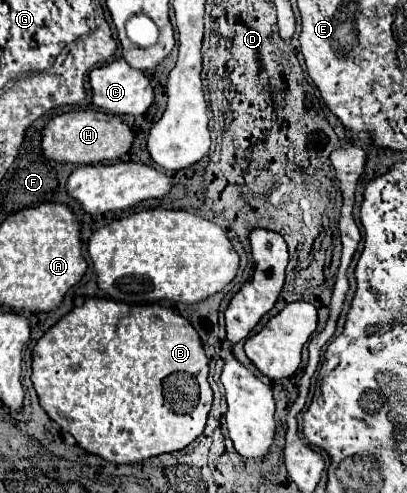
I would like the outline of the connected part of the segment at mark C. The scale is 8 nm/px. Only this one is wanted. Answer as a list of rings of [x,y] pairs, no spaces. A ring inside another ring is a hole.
[[[123,59],[111,61],[89,73],[89,85],[93,95],[93,105],[109,115],[143,115],[153,103],[153,87],[143,71],[129,67]]]

